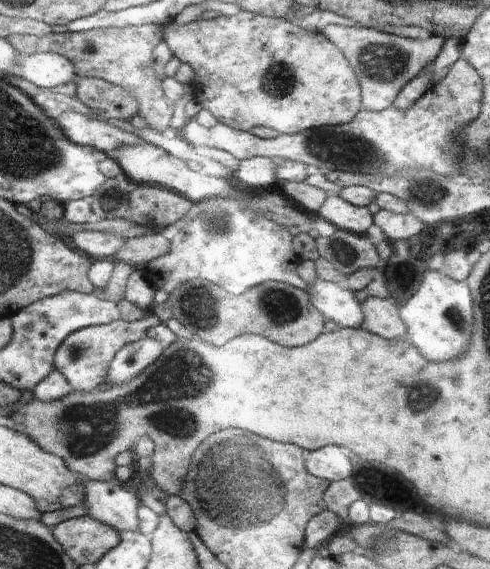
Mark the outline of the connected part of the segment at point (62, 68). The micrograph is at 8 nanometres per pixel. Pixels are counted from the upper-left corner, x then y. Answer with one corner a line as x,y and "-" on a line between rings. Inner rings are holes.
52,52
32,53
17,57
20,79
28,79
24,85
58,87
75,82
78,75
72,62
63,55

